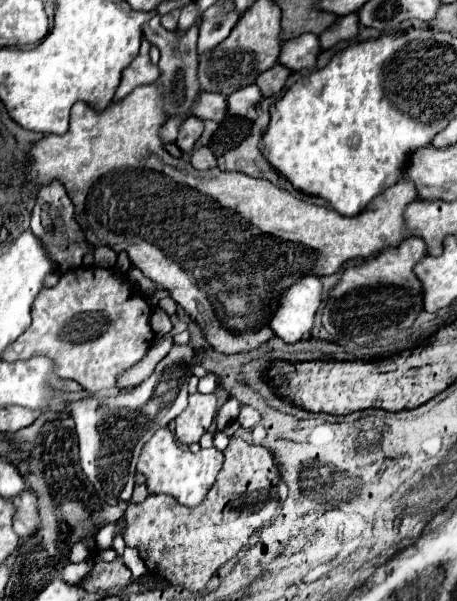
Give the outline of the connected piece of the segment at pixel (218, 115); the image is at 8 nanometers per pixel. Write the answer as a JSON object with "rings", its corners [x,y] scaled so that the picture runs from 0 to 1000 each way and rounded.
{"rings":[[[442,153],[442,160],[429,170],[425,193],[442,196],[442,200],[486,203],[495,196],[495,163],[490,160],[477,160],[477,156]]]}

